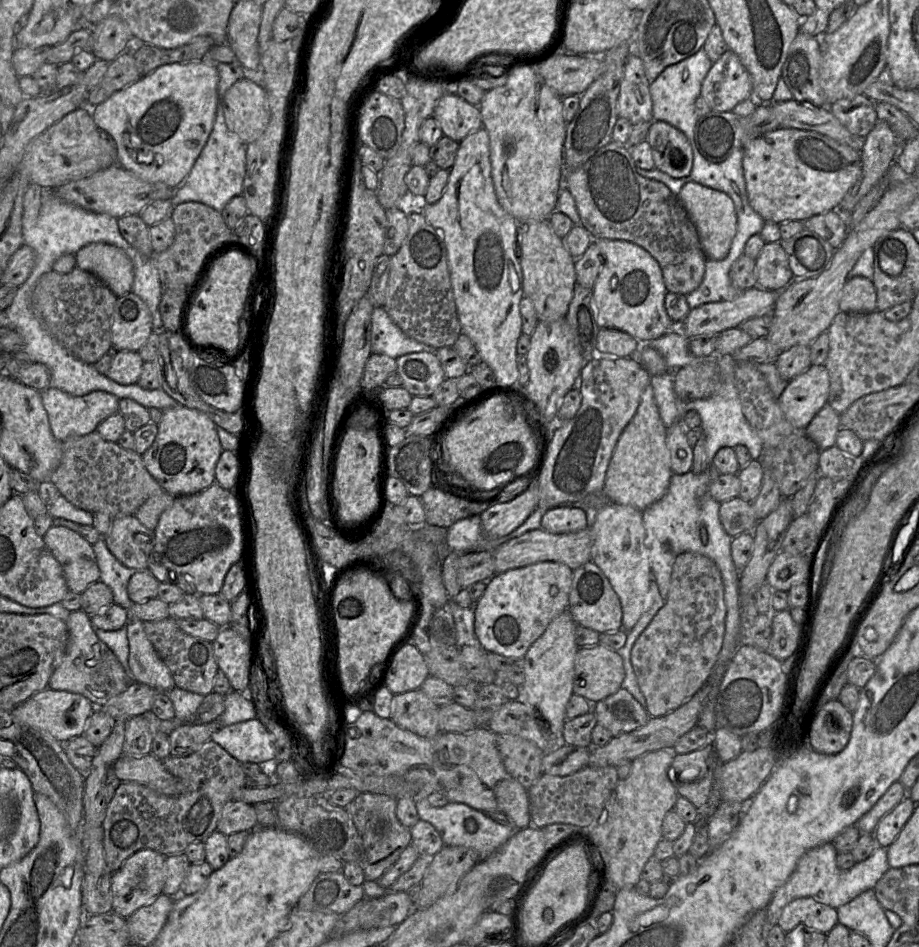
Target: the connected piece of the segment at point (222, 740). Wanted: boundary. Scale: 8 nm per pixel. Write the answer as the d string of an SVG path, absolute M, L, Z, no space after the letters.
M258 719L223 726L211 739L240 763L252 762L265 767L278 763L272 737Z

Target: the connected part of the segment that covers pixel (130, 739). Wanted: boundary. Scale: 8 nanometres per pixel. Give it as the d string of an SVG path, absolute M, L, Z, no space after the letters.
M151 711L126 720L123 756L141 757L151 754L160 719Z

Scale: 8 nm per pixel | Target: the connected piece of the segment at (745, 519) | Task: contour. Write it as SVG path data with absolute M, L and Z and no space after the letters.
M736 497L720 504L719 518L726 533L732 538L744 532L752 532L759 522L752 504Z

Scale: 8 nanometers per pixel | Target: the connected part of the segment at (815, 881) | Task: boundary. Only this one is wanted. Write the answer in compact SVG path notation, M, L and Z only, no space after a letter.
M831 842L807 851L798 861L795 870L774 893L766 908L768 921L778 925L784 907L797 898L813 898L835 909L851 902L863 892L873 889L882 876L889 870L887 848L878 846L866 860L858 862L850 870L841 870L836 863L837 851Z

